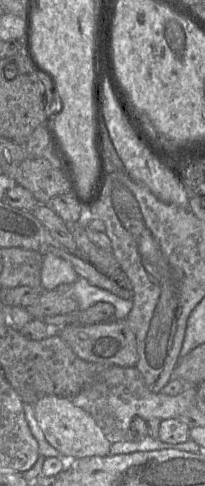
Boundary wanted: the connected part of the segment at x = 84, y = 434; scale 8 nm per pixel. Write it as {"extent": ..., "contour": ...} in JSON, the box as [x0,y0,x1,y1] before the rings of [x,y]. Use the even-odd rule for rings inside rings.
{"extent":[34,395,111,460],"contour":[[[48,395],[34,405],[34,413],[39,427],[51,446],[59,451],[66,460],[86,457],[107,456],[110,454],[111,442],[92,416],[80,407],[75,406],[70,398]]]}

